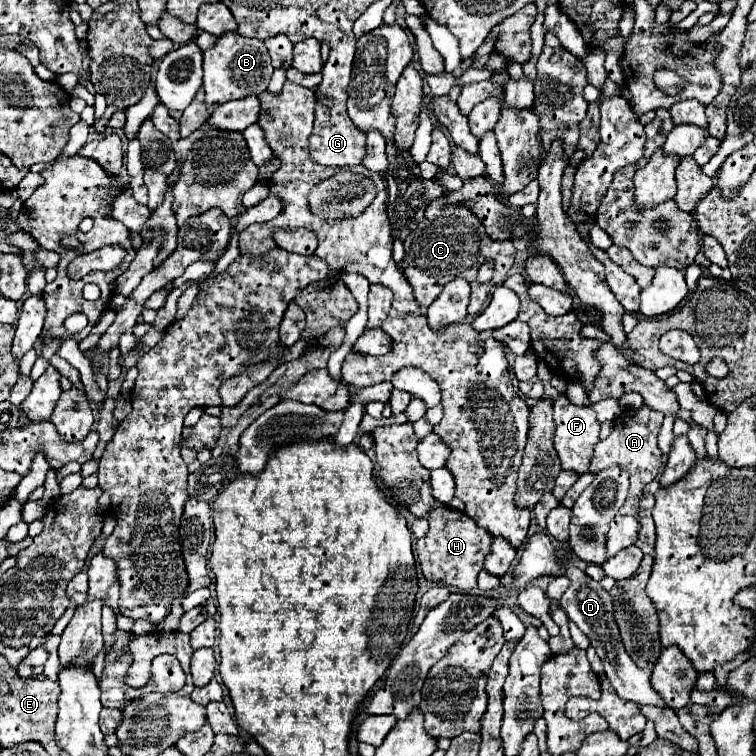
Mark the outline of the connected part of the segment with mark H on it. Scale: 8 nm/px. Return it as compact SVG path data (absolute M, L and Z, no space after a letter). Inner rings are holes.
M447 506L433 508L427 516L429 532L417 540L417 556L425 580L435 584L453 586L459 592L467 594L477 588L477 576L483 570L485 556L491 548L491 534L475 524L465 512L449 510Z

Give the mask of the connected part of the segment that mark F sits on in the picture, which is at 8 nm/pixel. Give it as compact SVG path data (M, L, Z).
M561 394L555 402L555 450L561 458L561 468L563 470L575 470L579 474L589 470L589 462L591 462L591 454L595 448L595 442L599 442L599 422L597 422L597 414L589 408L589 406L575 406L569 402L569 398L565 394Z

